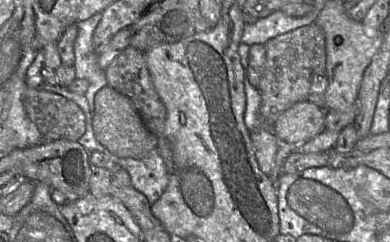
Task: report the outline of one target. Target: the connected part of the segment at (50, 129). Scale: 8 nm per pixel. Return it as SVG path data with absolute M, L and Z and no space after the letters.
M26 88L23 104L27 117L45 140L78 141L85 132L85 115L64 96L38 88Z

